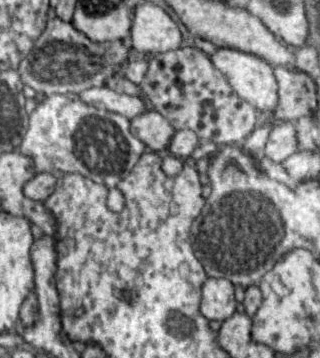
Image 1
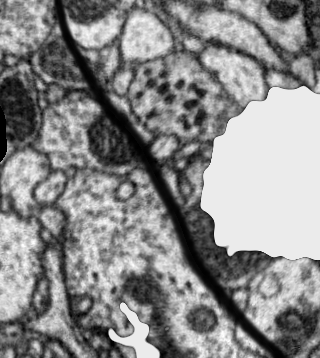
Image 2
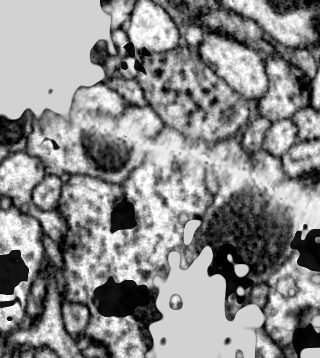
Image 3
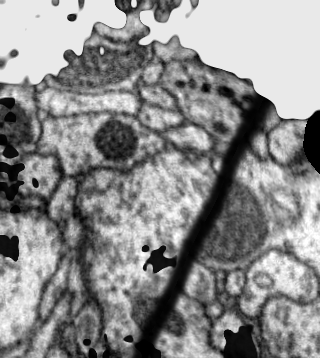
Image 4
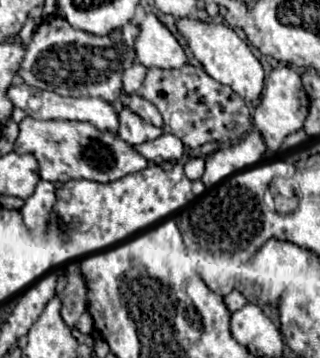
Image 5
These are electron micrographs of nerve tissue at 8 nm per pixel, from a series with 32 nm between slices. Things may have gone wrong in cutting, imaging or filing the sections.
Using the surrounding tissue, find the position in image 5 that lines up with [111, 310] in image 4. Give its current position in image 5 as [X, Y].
[96, 288]

